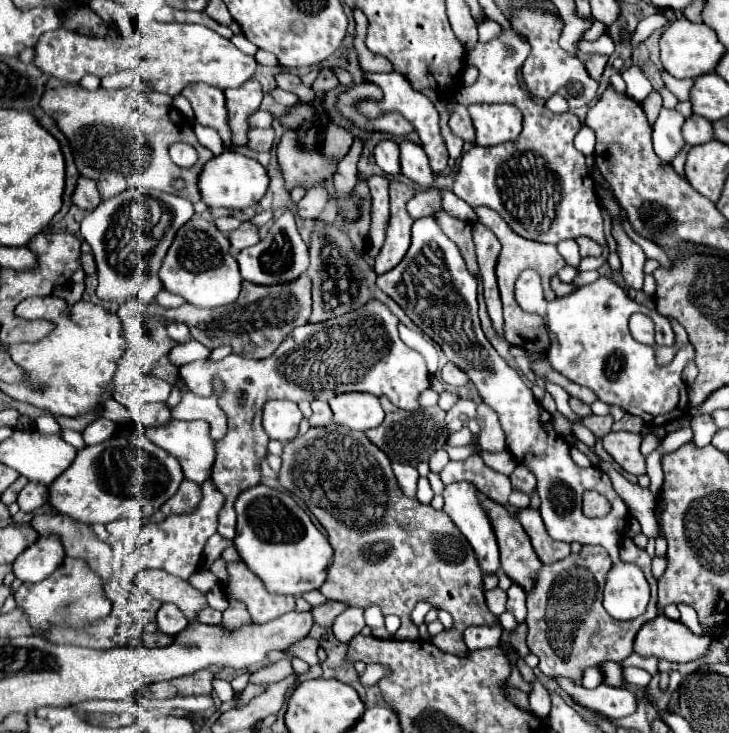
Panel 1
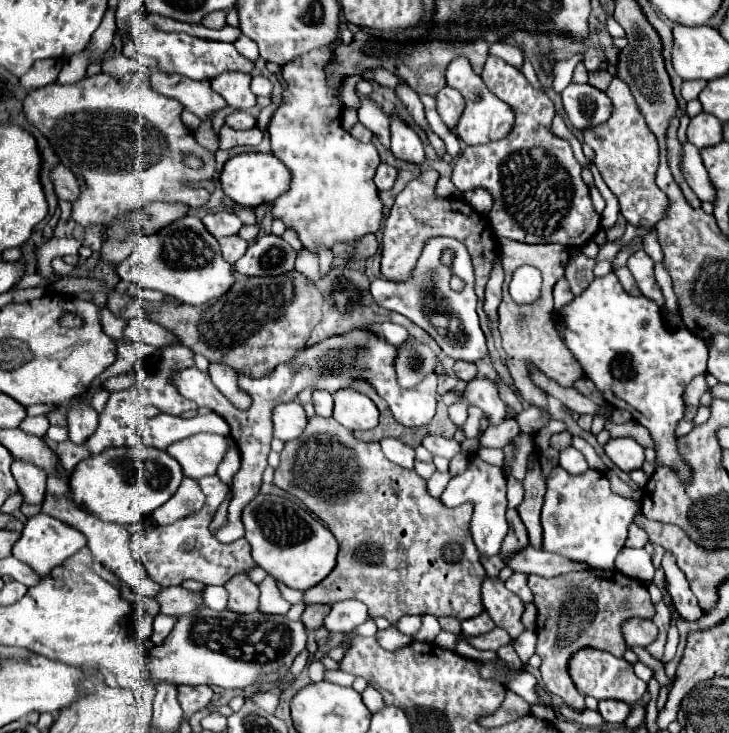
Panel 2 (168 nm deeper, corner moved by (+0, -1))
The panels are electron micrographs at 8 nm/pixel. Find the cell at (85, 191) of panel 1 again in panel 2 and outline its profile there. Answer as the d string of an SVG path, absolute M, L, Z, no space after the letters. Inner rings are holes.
M56 166L52 170L52 180L54 180L54 188L56 188L56 196L60 200L70 200L74 202L80 196L80 184L76 180L76 176L70 172L70 168L66 166Z

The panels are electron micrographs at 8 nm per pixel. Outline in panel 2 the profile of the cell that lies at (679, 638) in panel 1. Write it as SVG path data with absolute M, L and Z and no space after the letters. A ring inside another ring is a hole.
M628 620L624 626L624 638L626 638L626 644L630 648L634 646L640 646L640 648L648 648L656 638L658 638L658 628L652 620Z

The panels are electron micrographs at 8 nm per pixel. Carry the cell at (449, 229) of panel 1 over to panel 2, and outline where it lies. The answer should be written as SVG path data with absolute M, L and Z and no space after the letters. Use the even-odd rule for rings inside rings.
M428 170L422 172L418 178L410 180L402 192L398 192L394 206L386 218L384 230L382 230L382 276L402 282L410 278L410 272L414 270L414 264L422 252L422 244L430 236L452 236L460 240L472 258L474 274L478 280L476 294L482 300L484 298L484 286L490 276L492 262L498 254L496 238L488 226L488 220L474 212L468 202L462 200L434 200L434 184L438 180L438 172Z

